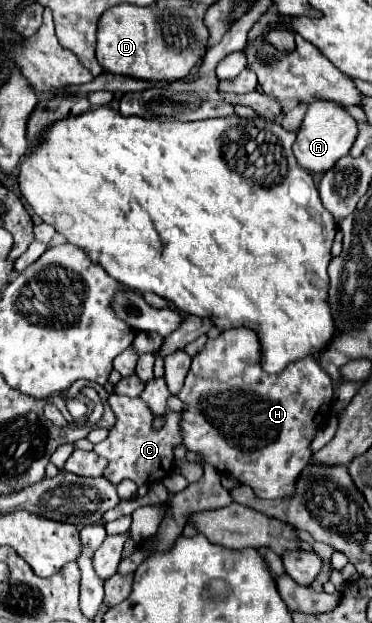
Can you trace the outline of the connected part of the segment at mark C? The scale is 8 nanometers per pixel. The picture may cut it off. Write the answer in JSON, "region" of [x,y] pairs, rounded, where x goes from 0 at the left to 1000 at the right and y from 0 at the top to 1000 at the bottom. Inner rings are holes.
{"region":[[[304,631],[293,637],[293,650],[315,669],[315,679],[293,692],[288,705],[255,714],[255,727],[293,740],[293,746],[282,753],[282,766],[306,780],[315,780],[331,769],[358,769],[371,782],[406,775],[417,769],[449,766],[465,756],[465,740],[470,740],[465,721],[492,711],[481,663],[449,660],[444,666],[433,666],[438,685],[411,689],[411,676],[427,666],[417,666],[384,640],[374,640],[374,637],[352,640],[352,637]]]}

